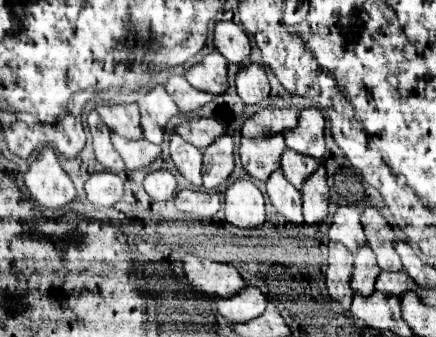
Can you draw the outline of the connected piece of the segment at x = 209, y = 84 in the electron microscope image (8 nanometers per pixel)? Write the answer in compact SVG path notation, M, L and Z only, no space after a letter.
M210 52L200 64L186 72L186 80L196 90L224 94L228 88L228 62L218 52Z

